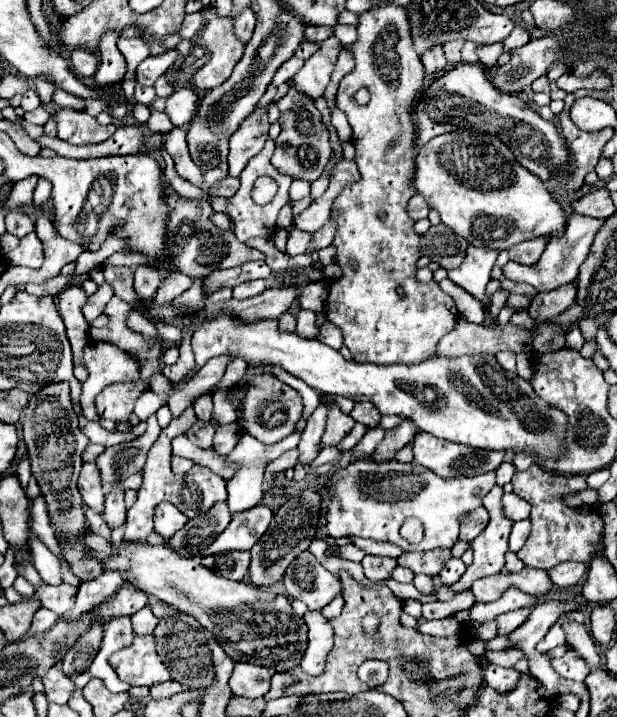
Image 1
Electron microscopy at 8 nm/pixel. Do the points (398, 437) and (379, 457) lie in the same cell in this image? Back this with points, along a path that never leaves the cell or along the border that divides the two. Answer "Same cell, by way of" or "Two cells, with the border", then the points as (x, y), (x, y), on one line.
Same cell, by way of (390, 449)

